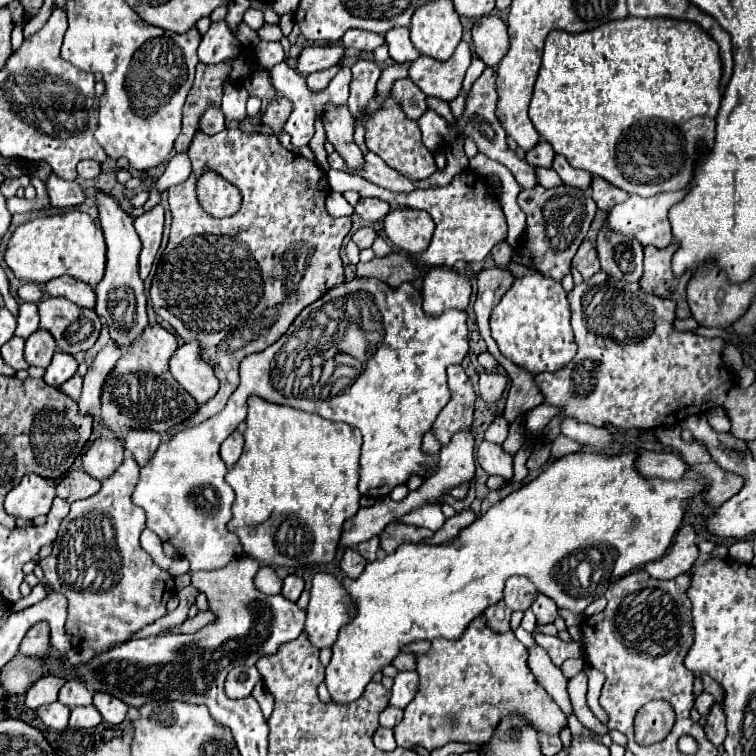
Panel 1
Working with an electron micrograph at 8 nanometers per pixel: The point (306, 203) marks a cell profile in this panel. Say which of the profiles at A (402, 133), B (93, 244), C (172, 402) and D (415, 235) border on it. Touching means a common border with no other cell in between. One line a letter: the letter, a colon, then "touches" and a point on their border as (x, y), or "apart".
A: apart
B: apart
C: touches (182, 422)
D: apart

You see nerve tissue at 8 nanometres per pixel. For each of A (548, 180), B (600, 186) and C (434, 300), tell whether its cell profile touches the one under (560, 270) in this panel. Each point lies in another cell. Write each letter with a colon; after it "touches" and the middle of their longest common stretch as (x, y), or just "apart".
A: touches (549, 187)
B: touches (593, 198)
C: apart

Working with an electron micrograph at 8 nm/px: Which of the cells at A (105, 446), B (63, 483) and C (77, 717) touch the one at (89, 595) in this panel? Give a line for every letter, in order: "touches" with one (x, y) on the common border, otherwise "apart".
A: touches (115, 469)
B: touches (88, 496)
C: apart

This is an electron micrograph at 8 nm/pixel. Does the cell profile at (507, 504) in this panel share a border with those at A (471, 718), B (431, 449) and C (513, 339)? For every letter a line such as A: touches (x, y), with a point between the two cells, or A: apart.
A: touches (463, 631)
B: apart
C: apart

